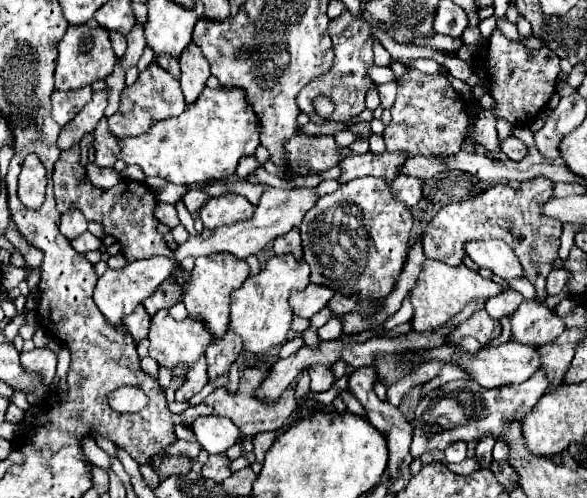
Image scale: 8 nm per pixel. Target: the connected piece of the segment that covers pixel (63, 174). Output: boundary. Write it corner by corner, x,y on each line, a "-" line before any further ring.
75,146
71,152
63,152
59,160
55,162
55,172
53,172
53,184
55,184
55,200
57,200
57,210
61,214
71,212
79,208
83,216
89,222
101,224
105,236
115,238
115,242
121,244
121,252
131,264
131,260
137,260
137,254
165,254
165,256
175,256
175,252
169,248
169,244
163,240
163,234
159,234
157,226
159,220
153,214
155,206
159,204
155,192
147,188
141,182
121,178
117,186
109,190
101,190
91,184
87,178
87,170
81,164
81,148

